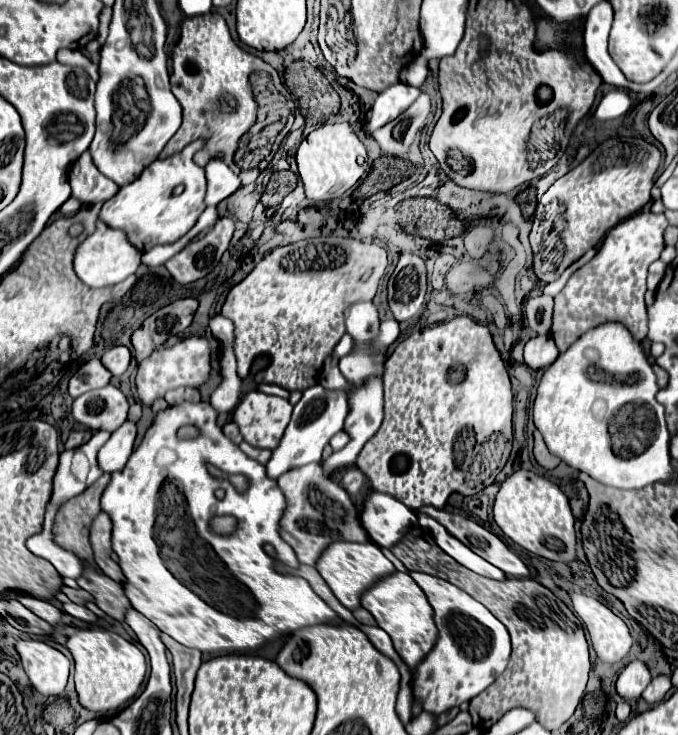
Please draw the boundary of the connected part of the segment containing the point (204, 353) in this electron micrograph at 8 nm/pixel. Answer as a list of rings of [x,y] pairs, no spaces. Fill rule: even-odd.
[[[201,336],[185,338],[171,348],[159,348],[149,358],[139,362],[139,368],[137,368],[139,398],[143,404],[151,406],[153,400],[159,396],[165,396],[167,390],[173,390],[179,386],[199,388],[209,378],[209,370],[211,370],[211,350],[209,350],[209,342]]]

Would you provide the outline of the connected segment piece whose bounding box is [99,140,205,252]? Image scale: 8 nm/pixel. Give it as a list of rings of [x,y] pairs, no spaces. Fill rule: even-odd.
[[[195,140],[179,154],[173,154],[165,160],[155,160],[135,182],[123,186],[119,194],[103,204],[99,218],[107,226],[123,230],[129,242],[141,252],[153,248],[155,244],[171,244],[179,240],[197,222],[199,214],[205,208],[205,170],[193,162],[193,154],[203,146],[203,140]],[[175,186],[185,186],[181,196],[173,196]]]

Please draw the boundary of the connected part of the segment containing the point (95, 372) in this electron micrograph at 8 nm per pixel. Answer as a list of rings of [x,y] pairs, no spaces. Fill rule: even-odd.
[[[93,358],[89,362],[85,362],[69,380],[69,394],[73,398],[79,398],[81,394],[85,394],[87,390],[95,390],[101,386],[107,386],[111,380],[109,370],[105,370],[105,366],[101,366],[99,358]]]

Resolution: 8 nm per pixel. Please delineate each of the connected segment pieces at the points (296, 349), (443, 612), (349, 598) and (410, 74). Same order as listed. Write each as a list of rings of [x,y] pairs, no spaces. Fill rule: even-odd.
[[[319,236],[279,246],[271,250],[247,278],[233,286],[225,298],[221,314],[235,324],[233,350],[237,356],[239,378],[253,376],[255,384],[277,384],[289,392],[307,390],[317,384],[323,360],[333,352],[345,334],[343,312],[361,300],[373,300],[377,284],[387,268],[387,250],[379,244],[365,244],[355,238]]]
[[[409,572],[419,588],[425,592],[429,604],[435,610],[435,624],[439,630],[437,644],[419,662],[413,678],[415,700],[429,714],[441,712],[469,702],[481,694],[495,678],[507,668],[511,654],[511,640],[507,628],[475,598],[457,588],[455,584],[423,572]]]
[[[333,542],[333,546],[329,546],[325,550],[325,554],[321,554],[321,558],[317,560],[317,570],[325,578],[325,582],[329,584],[329,588],[337,596],[337,600],[343,602],[343,606],[359,608],[361,606],[361,594],[367,588],[371,588],[375,582],[379,582],[381,578],[393,574],[395,566],[385,558],[381,548],[373,542],[365,542],[365,544]]]
[[[418,55],[410,63],[401,68],[399,80],[409,84],[409,86],[417,86],[419,88],[425,82],[427,74],[429,74],[429,62],[427,62],[427,58],[424,56]]]

